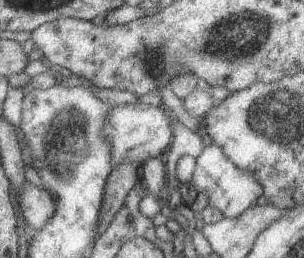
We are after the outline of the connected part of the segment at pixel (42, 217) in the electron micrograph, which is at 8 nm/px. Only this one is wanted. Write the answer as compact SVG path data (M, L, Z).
M25 182L19 193L19 204L28 228L41 229L55 215L55 201L47 190L39 189L31 182Z

